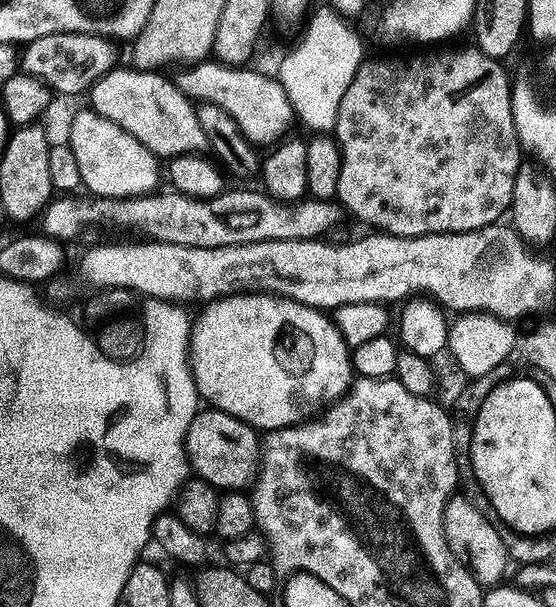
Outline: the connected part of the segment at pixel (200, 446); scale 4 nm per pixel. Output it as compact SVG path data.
M204 408L187 432L187 459L194 476L220 491L247 491L259 479L263 460L260 430L220 409Z

